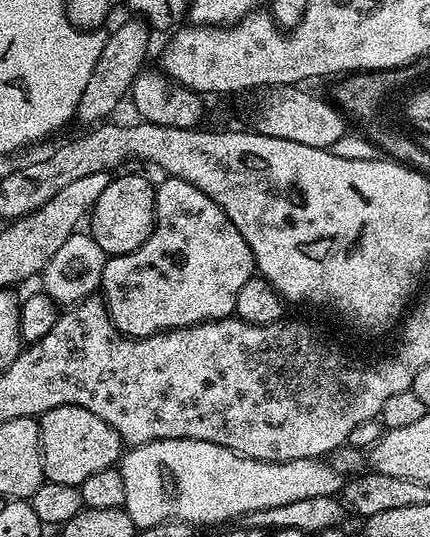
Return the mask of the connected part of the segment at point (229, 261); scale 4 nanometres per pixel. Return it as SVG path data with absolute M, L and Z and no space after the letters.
M166 176L164 180L165 182L159 187L156 186L155 189L155 217L153 218L153 230L147 243L143 243L143 247L139 247L133 253L109 257L103 267L100 292L103 294L105 306L109 309L109 318L113 321L113 326L128 337L150 337L156 333L166 333L168 329L186 329L189 325L198 325L204 321L221 321L224 317L232 317L235 313L235 299L239 295L243 283L247 283L247 279L251 279L255 275L251 247L247 247L247 239L243 239L243 235L239 235L235 223L231 223L231 219L227 219L225 212L211 199L207 199L207 195L203 195L203 191L199 191L199 187L191 187L191 183L178 177Z

